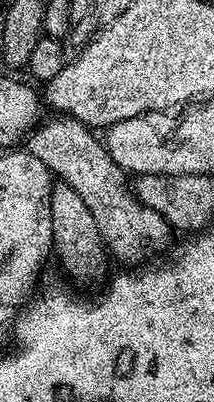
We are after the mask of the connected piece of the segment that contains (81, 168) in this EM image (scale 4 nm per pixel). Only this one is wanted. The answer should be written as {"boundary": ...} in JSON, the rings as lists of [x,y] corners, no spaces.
{"boundary":[[[69,115],[55,118],[55,121],[43,120],[25,138],[25,152],[36,155],[40,163],[50,168],[51,174],[58,176],[59,173],[65,185],[72,187],[72,191],[84,199],[88,211],[92,211],[92,219],[96,219],[96,227],[100,227],[102,242],[109,256],[113,260],[115,257],[123,261],[126,264],[123,266],[138,267],[146,263],[141,261],[164,252],[170,245],[172,226],[156,211],[152,211],[152,207],[134,196],[128,184],[128,174],[115,163],[112,155],[108,155],[105,144],[90,134],[93,133],[91,126]]]}

